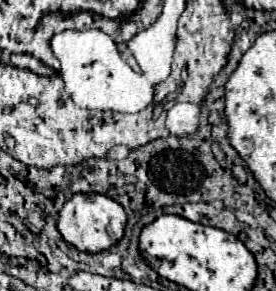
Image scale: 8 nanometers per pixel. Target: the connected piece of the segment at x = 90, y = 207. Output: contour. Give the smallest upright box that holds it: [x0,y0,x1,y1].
[58,194,128,254]

